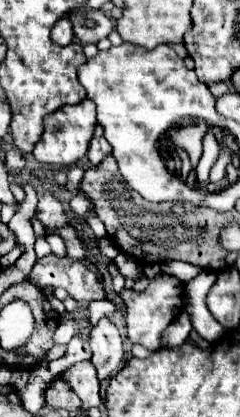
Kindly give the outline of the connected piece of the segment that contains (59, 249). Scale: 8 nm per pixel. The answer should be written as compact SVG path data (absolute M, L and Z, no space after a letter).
M51 234L45 236L45 239L49 243L52 253L54 253L56 256L61 257L66 255L66 246L60 236L56 234Z

